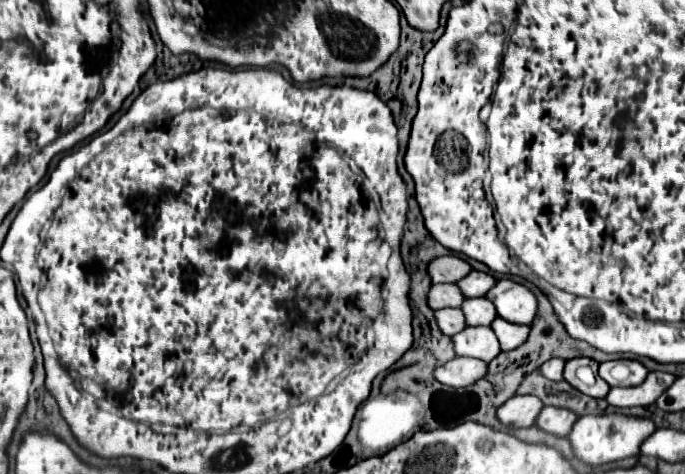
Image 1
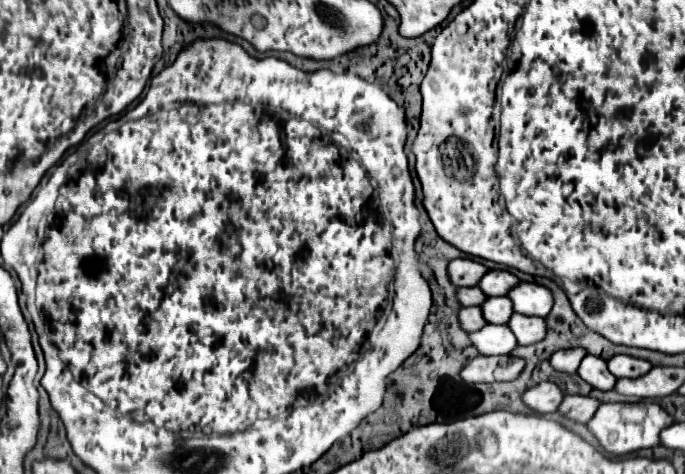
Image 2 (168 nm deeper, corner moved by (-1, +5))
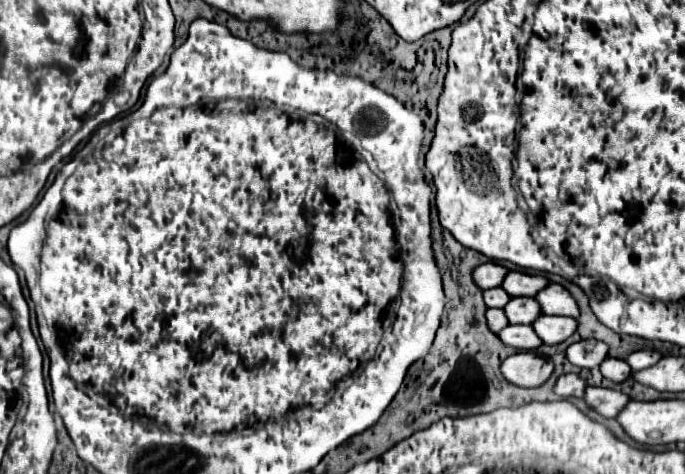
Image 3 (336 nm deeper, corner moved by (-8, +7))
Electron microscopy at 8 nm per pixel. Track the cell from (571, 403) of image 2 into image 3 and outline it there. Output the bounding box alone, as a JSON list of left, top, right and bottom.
[585,386,631,418]

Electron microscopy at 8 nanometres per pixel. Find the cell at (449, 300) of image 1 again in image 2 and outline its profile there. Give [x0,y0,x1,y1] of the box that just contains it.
[456,286,486,306]

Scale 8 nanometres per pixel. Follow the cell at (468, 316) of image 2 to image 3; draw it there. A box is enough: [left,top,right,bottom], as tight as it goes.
[487,308,509,332]

